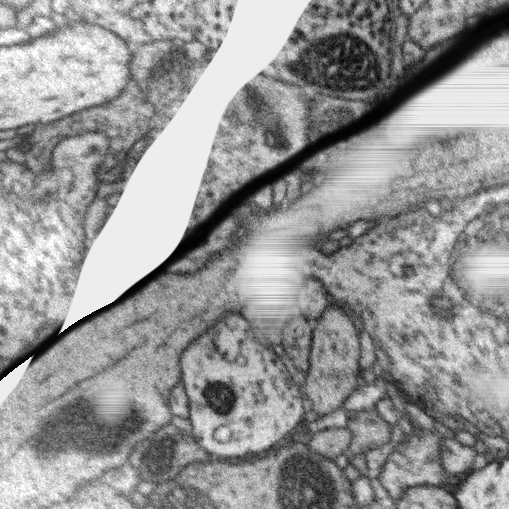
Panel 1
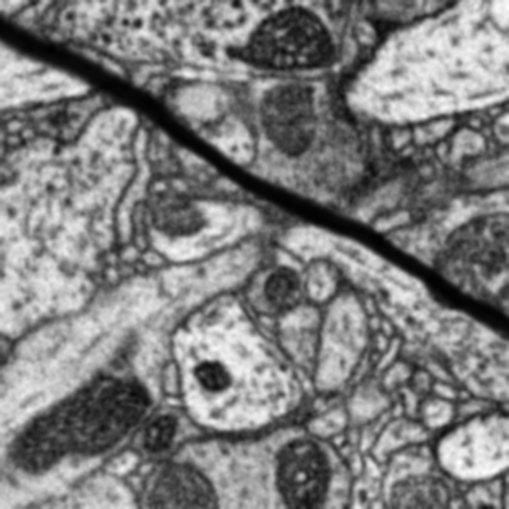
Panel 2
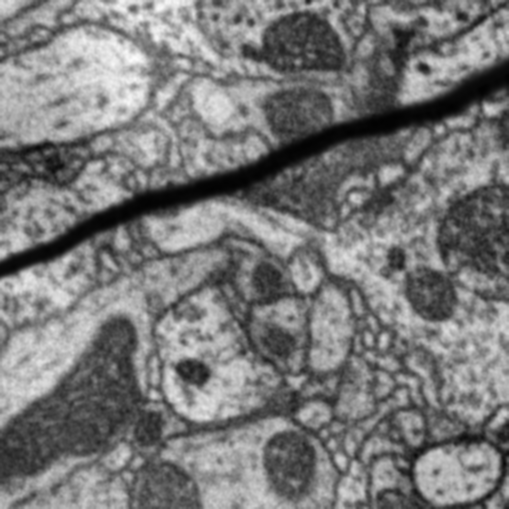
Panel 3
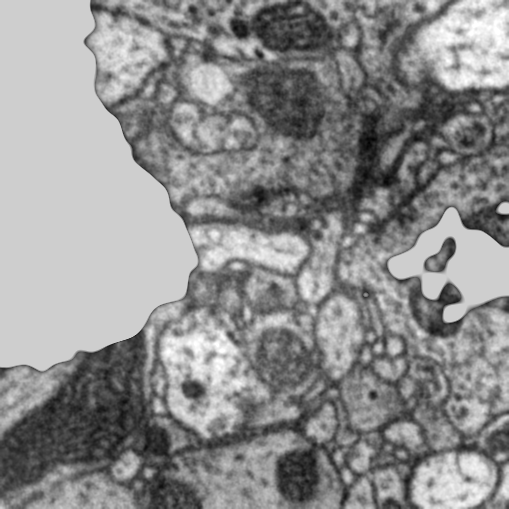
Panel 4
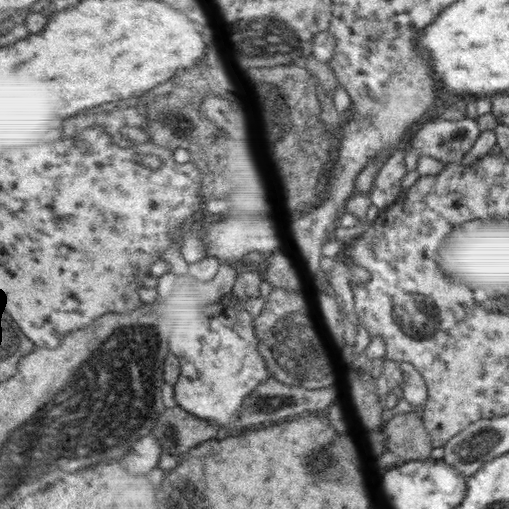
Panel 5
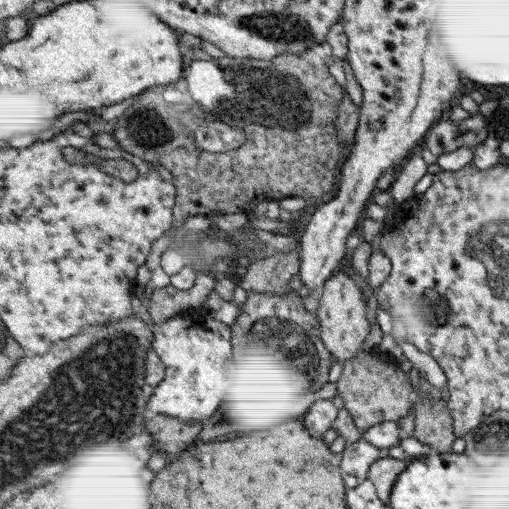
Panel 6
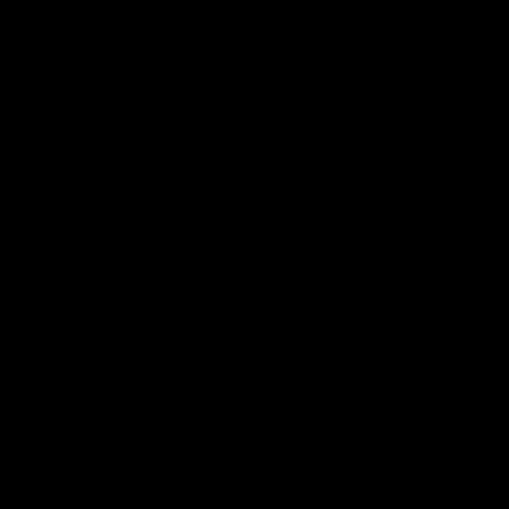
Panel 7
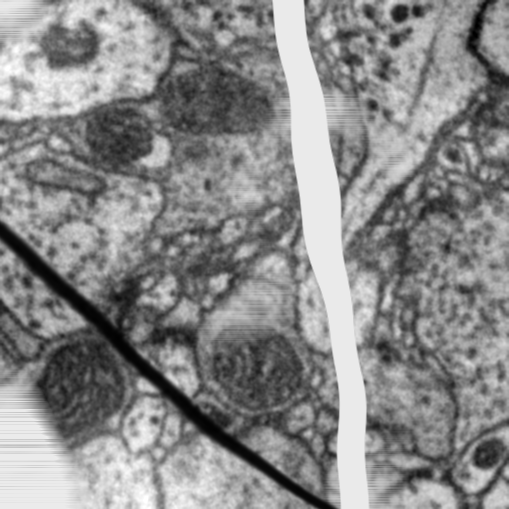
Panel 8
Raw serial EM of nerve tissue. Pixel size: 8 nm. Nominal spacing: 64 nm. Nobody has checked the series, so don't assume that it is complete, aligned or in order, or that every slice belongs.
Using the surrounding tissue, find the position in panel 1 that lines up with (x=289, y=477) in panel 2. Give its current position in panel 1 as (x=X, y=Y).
(x=291, y=491)

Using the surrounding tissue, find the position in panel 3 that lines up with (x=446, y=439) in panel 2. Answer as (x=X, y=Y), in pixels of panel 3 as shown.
(x=426, y=459)

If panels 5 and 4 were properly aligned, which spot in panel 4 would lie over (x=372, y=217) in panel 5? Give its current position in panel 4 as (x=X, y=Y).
(x=393, y=209)

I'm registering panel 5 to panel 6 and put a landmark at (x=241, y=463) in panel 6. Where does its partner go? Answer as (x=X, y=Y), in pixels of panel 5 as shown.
(x=259, y=456)

